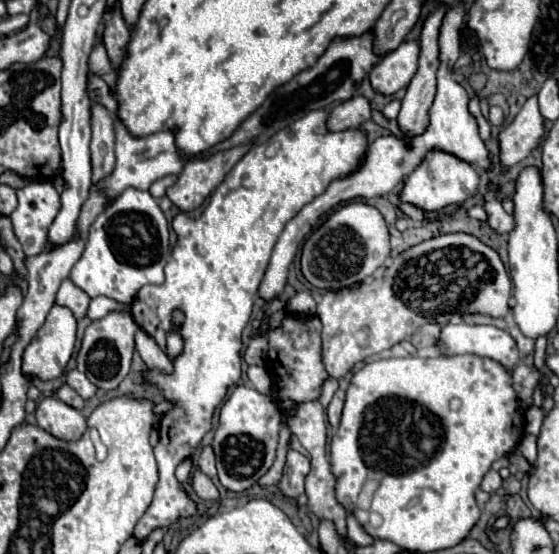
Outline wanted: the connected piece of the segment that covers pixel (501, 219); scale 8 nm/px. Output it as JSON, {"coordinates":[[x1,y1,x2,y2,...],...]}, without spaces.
{"coordinates":[[491,186,489,188,489,192,485,194,485,210,487,210,487,214,489,214,489,226,497,232,497,234,509,234,513,228,515,228,515,220,513,220,513,216,509,216,505,210,503,210,503,206,501,206,501,202,497,202,497,198,495,198,495,186]]}

